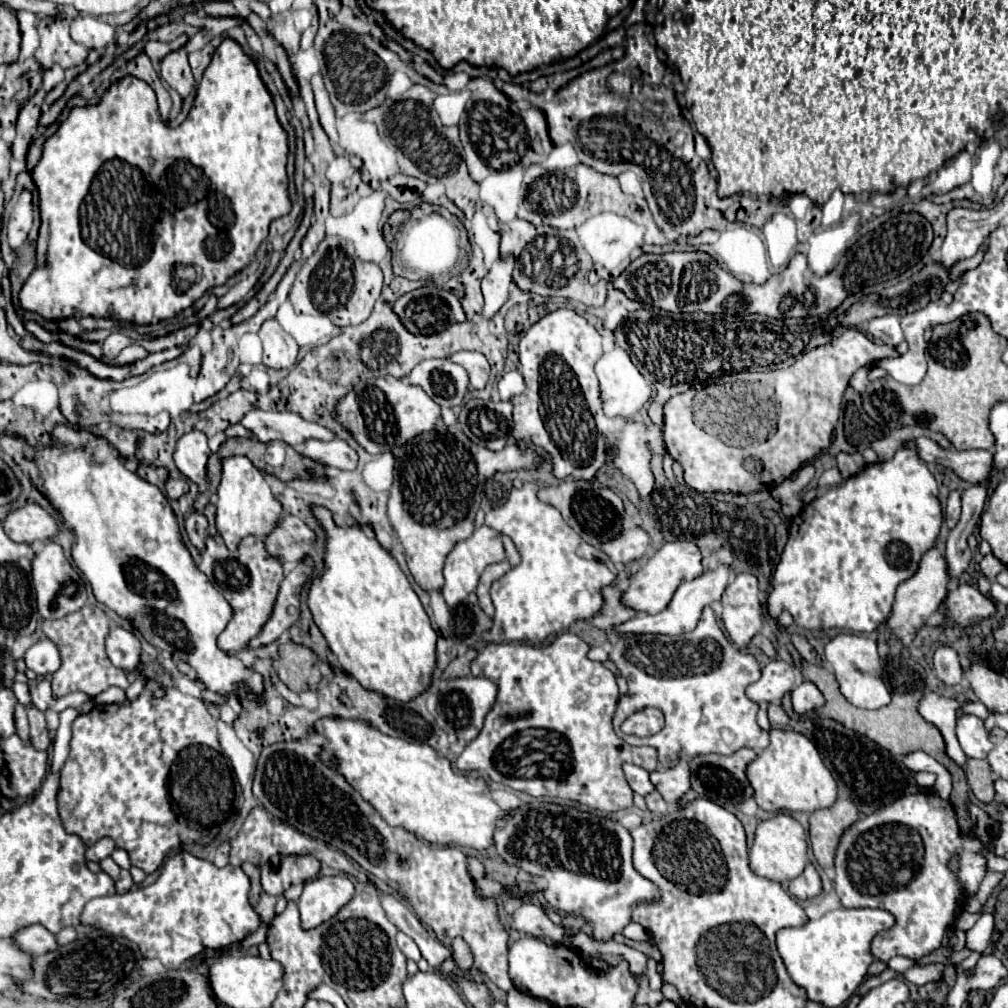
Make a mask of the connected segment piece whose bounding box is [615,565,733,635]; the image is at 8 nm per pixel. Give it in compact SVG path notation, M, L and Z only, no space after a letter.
M719 565L713 571L703 571L699 577L685 581L683 585L679 585L679 589L675 591L671 603L667 605L667 609L663 609L657 615L649 615L649 613L639 613L637 617L621 623L615 631L617 633L663 633L663 635L683 635L695 629L701 611L705 605L711 605L713 601L719 601L723 591L729 585L729 577L731 577L731 565Z

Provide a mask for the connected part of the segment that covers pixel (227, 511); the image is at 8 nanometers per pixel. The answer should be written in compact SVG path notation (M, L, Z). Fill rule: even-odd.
M227 457L221 467L221 483L217 487L217 511L215 511L215 527L223 537L227 549L235 551L239 541L247 535L263 537L267 535L279 521L283 509L279 501L273 497L269 485L263 479L263 473L247 459L247 457Z

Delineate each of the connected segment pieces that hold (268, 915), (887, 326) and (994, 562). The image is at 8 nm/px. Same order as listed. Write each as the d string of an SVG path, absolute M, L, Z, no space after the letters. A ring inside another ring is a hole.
M261 893L261 899L257 903L257 913L261 915L261 921L265 921L265 923L273 921L273 917L275 917L275 911L273 911L275 903L277 903L277 897Z
M883 315L883 317L871 319L869 325L867 325L867 331L875 339L881 339L889 347L895 347L903 341L903 331L899 327L899 317L895 317L895 315Z
M993 553L985 555L985 557L981 559L979 567L981 567L981 575L983 575L983 577L987 577L989 581L995 581L997 573L1001 573L1001 571L1005 569L1005 565L1003 565L1003 563L993 555Z

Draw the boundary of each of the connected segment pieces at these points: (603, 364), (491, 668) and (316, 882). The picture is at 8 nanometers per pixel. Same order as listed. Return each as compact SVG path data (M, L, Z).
M615 347L613 351L605 353L597 365L595 365L595 373L599 379L599 389L601 389L601 403L603 403L603 411L607 417L623 417L629 419L635 413L639 413L639 409L651 399L651 387L645 381L645 377L639 373L639 369L631 363L629 353L623 351L621 347Z
M561 633L561 635L555 635L551 641L543 643L543 645L529 645L529 643L489 643L473 661L471 661L471 673L477 675L477 677L487 677L487 679L493 679L493 683L497 685L497 699L495 699L495 705L491 707L491 711L487 713L485 717L485 725L481 729L481 733L463 749L463 753L459 755L459 759L455 761L455 765L461 769L461 771L479 771L479 773L487 773L493 781L497 783L503 783L507 787L513 787L513 789L519 789L519 791L527 791L535 797L541 797L541 795L557 795L557 797L563 797L563 799L573 799L573 801L579 801L591 809L603 809L603 811L617 811L617 809L625 809L625 807L631 807L633 805L633 791L631 787L627 785L625 777L623 777L623 771L621 771L621 763L633 763L633 765L641 765L643 769L651 771L651 769L657 769L657 751L653 747L633 747L633 745L627 745L623 739L619 739L613 731L613 715L615 715L615 709L617 709L617 681L615 681L615 675L605 669L601 663L595 663L591 659L587 659L587 651L589 651L589 645L585 641L581 641L577 635L573 633Z
M345 875L317 877L305 883L299 899L301 927L315 929L329 921L353 897L353 883Z

